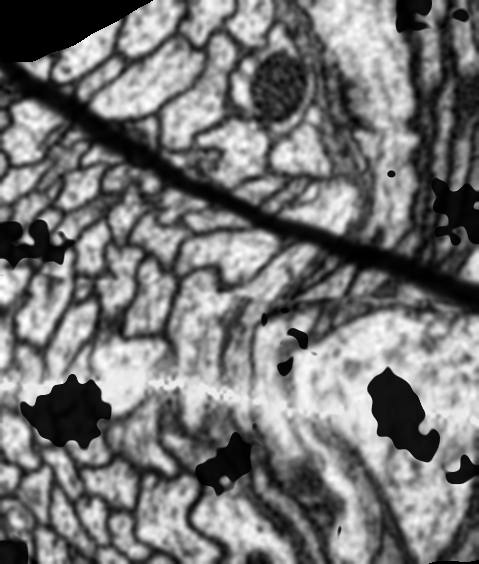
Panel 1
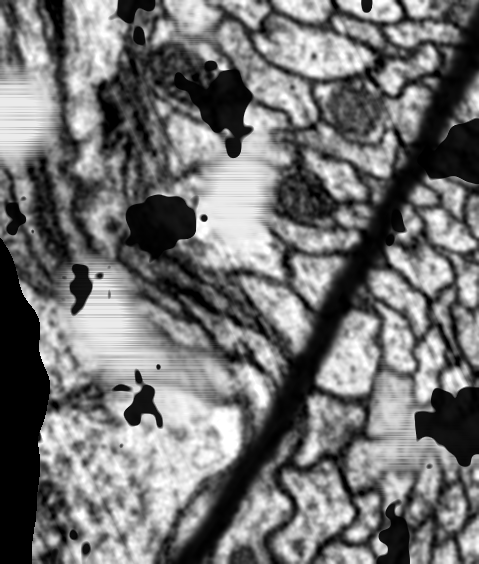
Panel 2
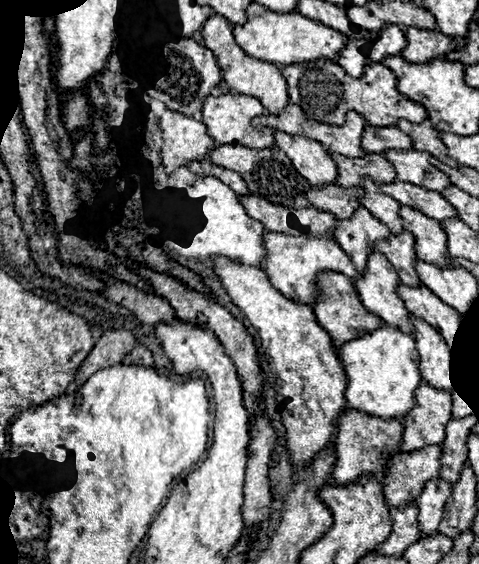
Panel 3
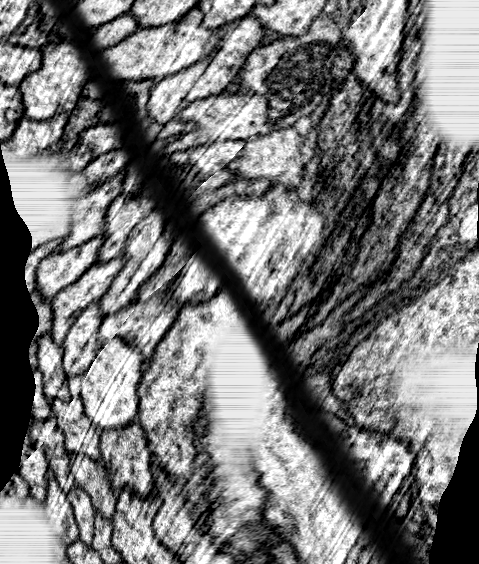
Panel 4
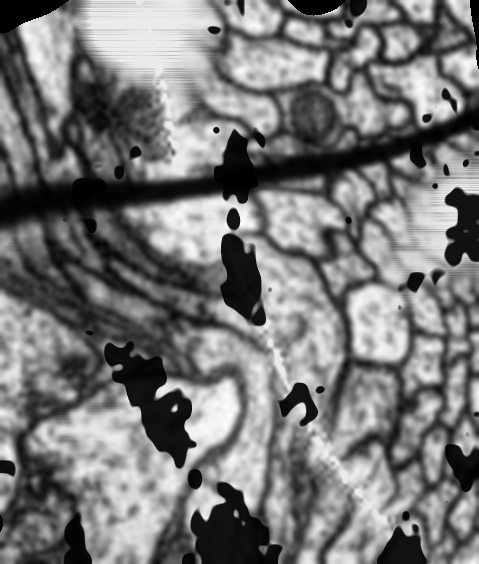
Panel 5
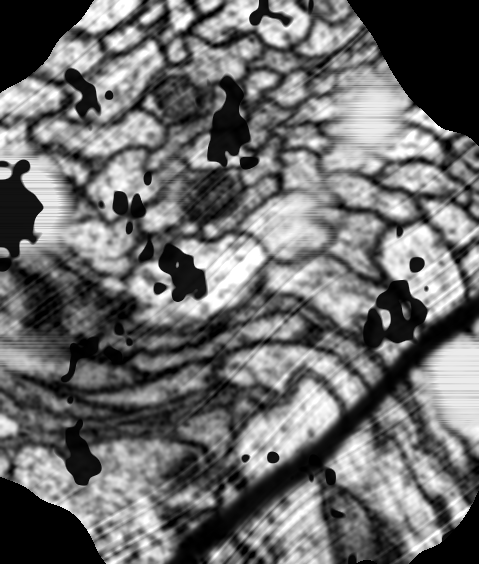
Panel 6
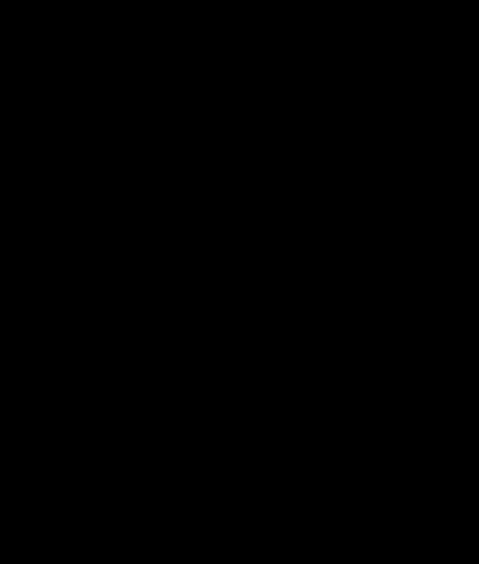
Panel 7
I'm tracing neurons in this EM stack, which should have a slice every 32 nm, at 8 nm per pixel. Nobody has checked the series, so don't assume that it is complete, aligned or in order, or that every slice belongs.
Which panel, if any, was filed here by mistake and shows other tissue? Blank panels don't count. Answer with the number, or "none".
none

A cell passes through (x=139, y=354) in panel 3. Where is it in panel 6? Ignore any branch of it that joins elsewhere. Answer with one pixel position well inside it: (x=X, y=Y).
(x=243, y=409)

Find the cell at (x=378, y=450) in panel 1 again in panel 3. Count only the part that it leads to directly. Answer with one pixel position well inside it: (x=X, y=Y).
(x=101, y=472)

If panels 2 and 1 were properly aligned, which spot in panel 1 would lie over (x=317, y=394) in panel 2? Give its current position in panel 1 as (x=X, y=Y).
(x=149, y=404)

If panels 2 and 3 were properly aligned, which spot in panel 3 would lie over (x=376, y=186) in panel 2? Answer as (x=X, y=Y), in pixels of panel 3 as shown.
(x=341, y=164)

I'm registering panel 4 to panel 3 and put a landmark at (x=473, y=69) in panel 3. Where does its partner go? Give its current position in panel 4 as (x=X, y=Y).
(x=33, y=52)

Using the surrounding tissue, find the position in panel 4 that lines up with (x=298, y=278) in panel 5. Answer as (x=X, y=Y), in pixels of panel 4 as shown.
(x=190, y=336)

